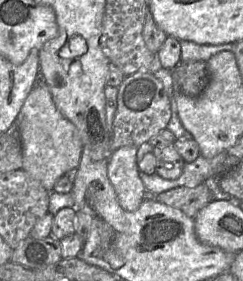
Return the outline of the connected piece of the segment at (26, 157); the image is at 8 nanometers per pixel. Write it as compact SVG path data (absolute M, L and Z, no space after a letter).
M47 85L34 87L16 118L22 147L22 170L48 192L65 173L79 166L83 144L75 125L57 109Z

